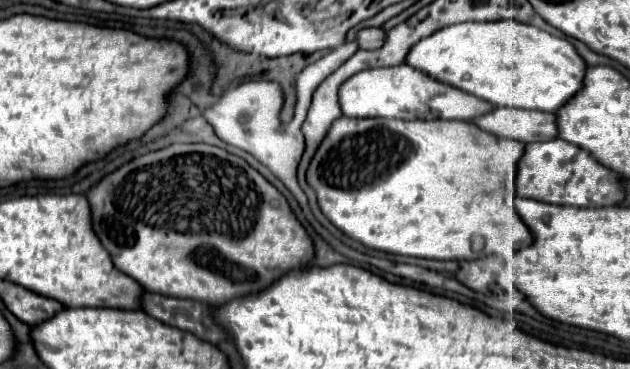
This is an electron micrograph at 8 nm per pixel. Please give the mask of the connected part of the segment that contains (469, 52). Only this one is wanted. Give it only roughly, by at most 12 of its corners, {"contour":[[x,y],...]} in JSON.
{"contour":[[516,19],[468,21],[406,63],[496,107],[558,111],[588,69]]}

